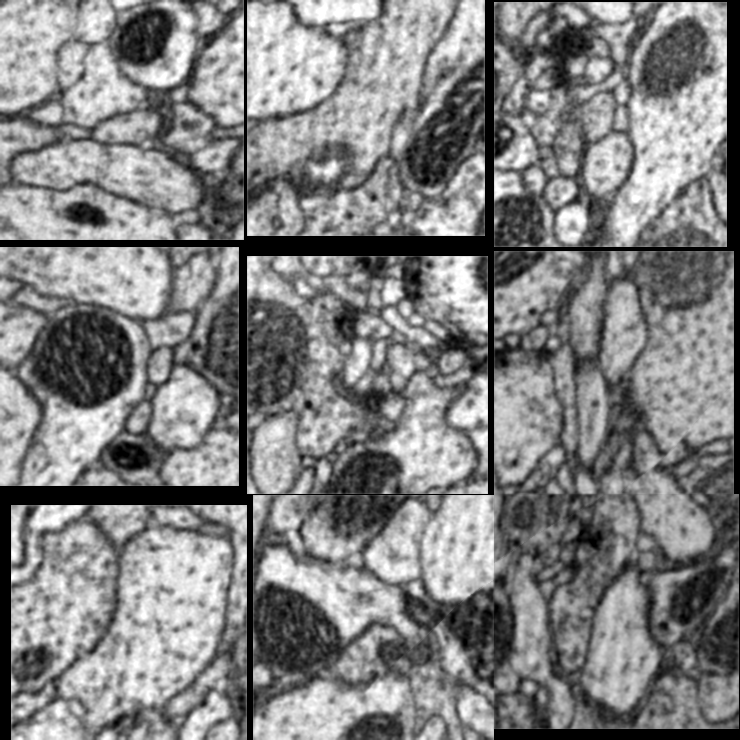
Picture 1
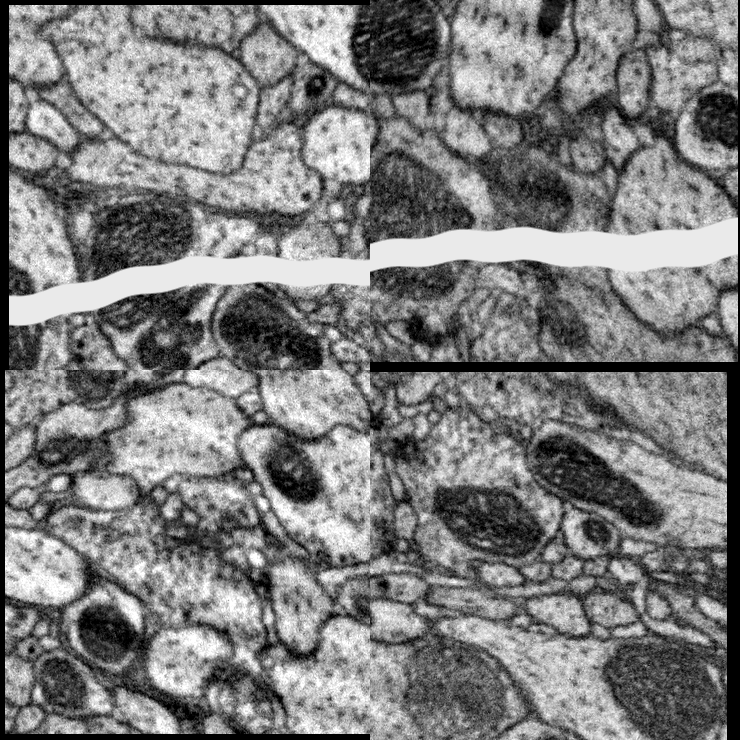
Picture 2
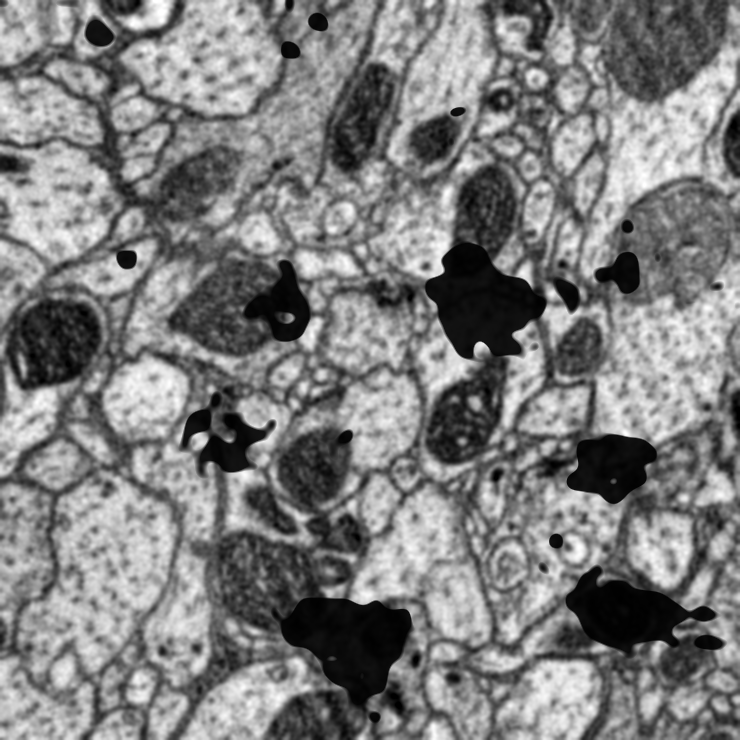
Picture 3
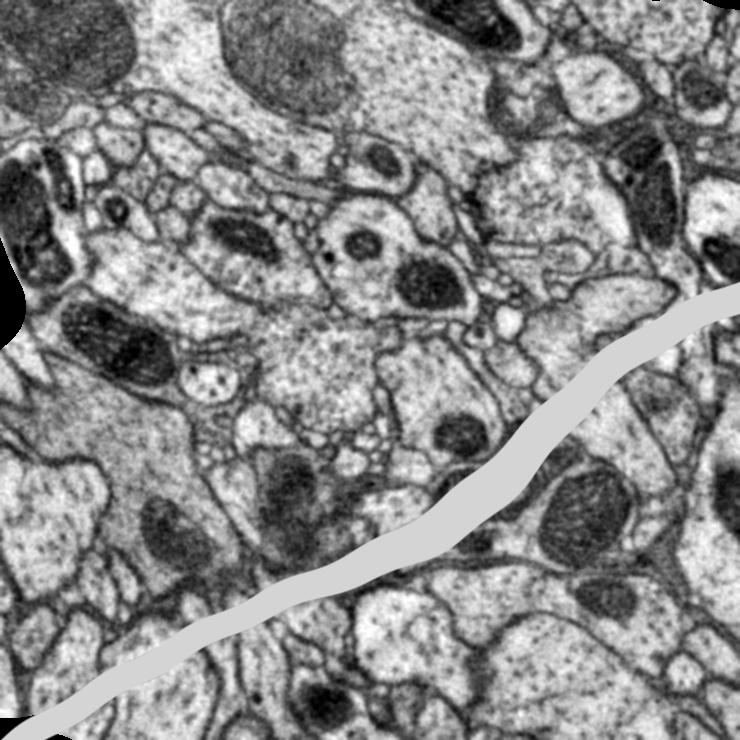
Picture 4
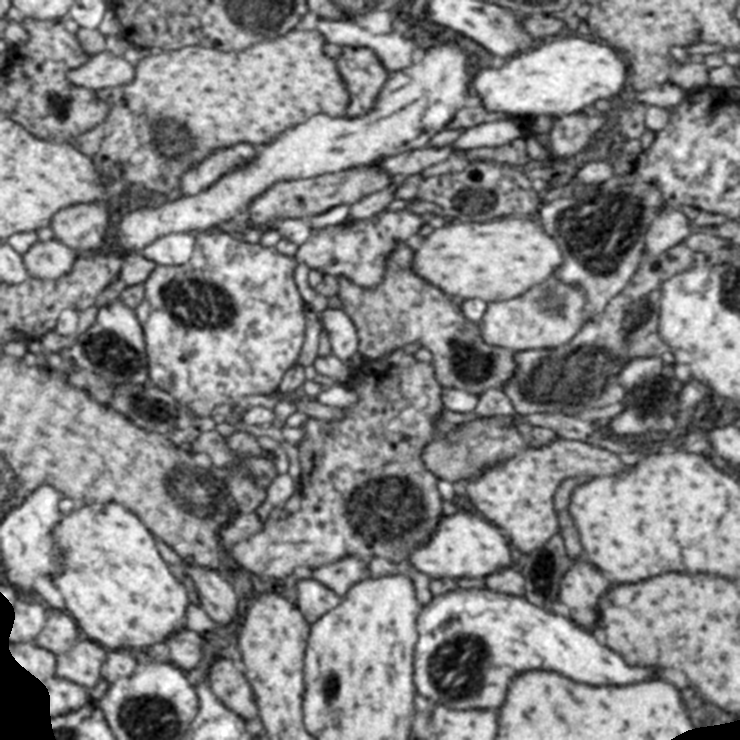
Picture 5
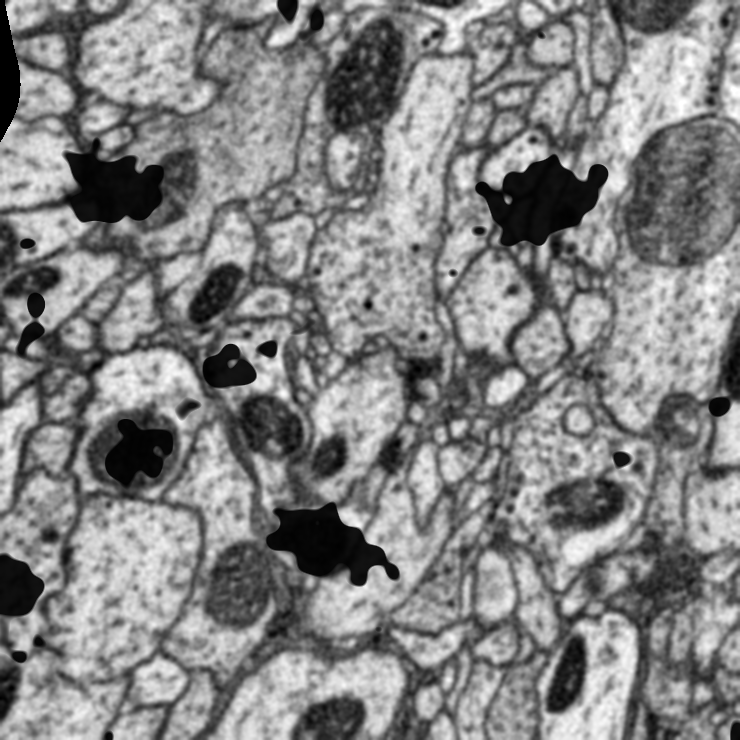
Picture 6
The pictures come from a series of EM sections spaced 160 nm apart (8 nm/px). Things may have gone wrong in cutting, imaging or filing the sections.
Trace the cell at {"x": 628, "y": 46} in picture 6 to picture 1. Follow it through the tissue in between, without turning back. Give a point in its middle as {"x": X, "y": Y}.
{"x": 694, "y": 79}

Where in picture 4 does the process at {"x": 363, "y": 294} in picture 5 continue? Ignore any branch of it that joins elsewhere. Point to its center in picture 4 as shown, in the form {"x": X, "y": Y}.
{"x": 445, "y": 409}

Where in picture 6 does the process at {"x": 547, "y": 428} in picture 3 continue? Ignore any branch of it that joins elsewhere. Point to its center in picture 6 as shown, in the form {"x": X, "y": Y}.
{"x": 539, "y": 344}

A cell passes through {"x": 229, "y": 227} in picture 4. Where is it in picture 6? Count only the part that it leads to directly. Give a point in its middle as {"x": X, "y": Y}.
{"x": 472, "y": 213}

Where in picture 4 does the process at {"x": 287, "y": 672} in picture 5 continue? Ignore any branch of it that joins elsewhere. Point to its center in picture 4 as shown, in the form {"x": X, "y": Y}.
{"x": 65, "y": 690}

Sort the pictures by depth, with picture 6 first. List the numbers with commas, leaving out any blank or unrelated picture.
6, 4, 3, 2, 1, 5

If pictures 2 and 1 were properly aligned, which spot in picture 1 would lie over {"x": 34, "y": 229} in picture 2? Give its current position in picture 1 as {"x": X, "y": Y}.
{"x": 277, "y": 738}

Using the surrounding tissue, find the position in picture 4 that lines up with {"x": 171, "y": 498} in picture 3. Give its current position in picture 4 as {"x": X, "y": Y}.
{"x": 485, "y": 600}

